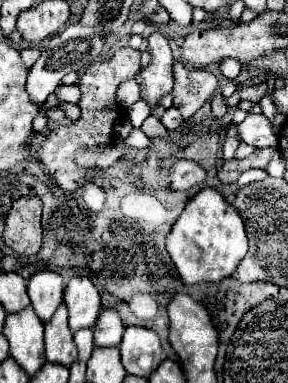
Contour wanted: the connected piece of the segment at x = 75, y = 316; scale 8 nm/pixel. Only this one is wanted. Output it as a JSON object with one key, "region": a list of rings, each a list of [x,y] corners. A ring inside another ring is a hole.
{"region":[[[73,277],[69,281],[65,287],[65,305],[69,309],[69,329],[73,333],[91,329],[103,311],[99,291],[87,277]]]}

